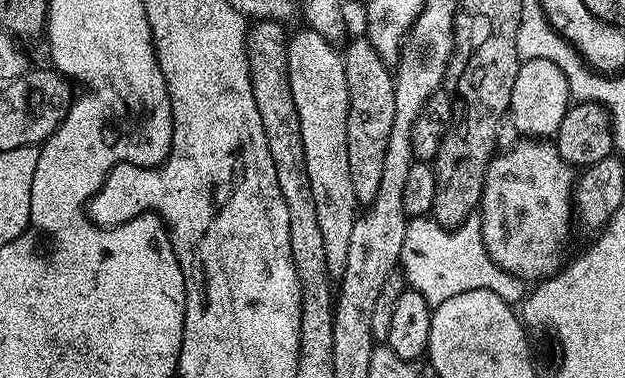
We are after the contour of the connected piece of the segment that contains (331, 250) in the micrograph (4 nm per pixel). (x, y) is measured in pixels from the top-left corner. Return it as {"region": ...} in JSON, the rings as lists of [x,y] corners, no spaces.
{"region":[[[301,28],[295,35],[294,33],[288,40],[288,79],[290,80],[290,96],[294,98],[294,108],[298,112],[298,128],[302,130],[302,152],[306,152],[306,176],[310,180],[310,193],[314,196],[314,209],[318,216],[318,229],[322,232],[322,244],[326,246],[326,268],[328,276],[332,280],[339,280],[346,268],[346,256],[350,256],[350,232],[354,232],[354,224],[358,217],[358,203],[354,196],[354,188],[350,185],[350,164],[346,157],[346,116],[348,115],[348,89],[346,88],[346,72],[344,71],[344,59],[341,51],[333,46],[318,32]]]}

